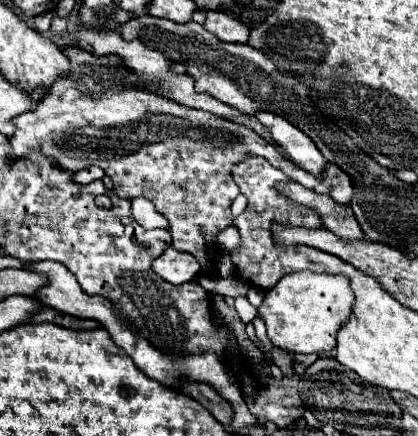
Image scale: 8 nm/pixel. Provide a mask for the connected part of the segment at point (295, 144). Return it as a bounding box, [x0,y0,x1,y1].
[256,112,326,178]

